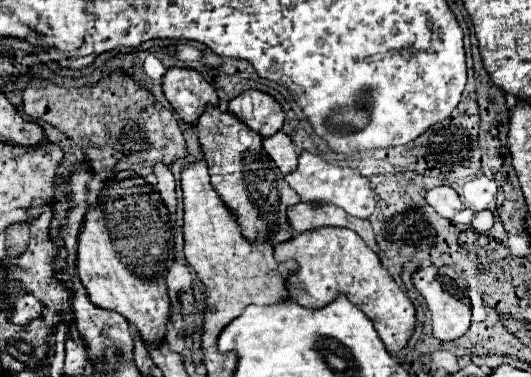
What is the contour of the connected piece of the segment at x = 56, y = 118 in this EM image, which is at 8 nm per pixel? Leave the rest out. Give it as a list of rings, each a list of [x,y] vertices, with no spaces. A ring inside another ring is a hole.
[[[121,70],[103,78],[93,88],[77,90],[35,78],[23,92],[23,110],[29,118],[43,120],[71,138],[101,182],[113,178],[121,170],[129,170],[145,178],[155,190],[157,178],[153,166],[159,162],[171,166],[175,160],[189,154],[173,112],[165,110],[153,94],[137,86],[137,82]]]

